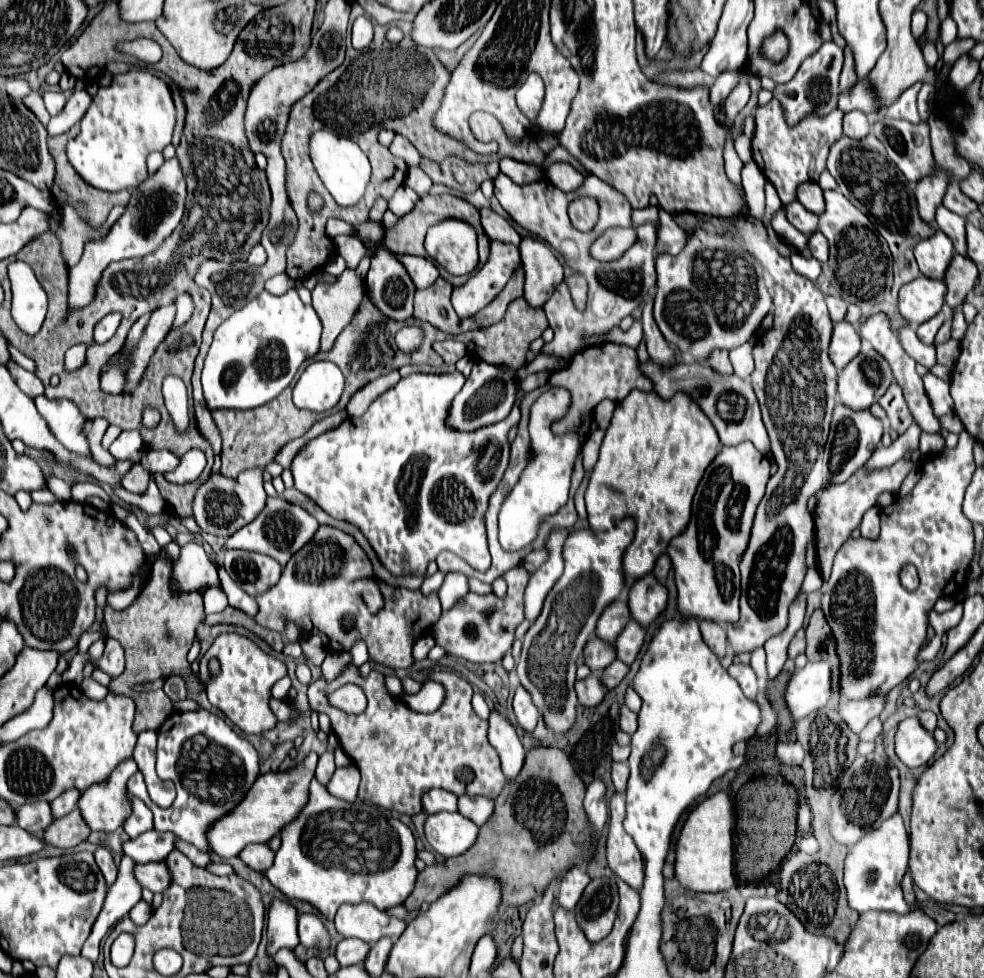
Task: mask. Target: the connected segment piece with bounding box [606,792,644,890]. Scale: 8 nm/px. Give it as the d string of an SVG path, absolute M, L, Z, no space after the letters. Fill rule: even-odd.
M614 792L610 798L610 828L606 838L606 860L614 874L618 874L626 884L640 890L644 882L640 850L636 848L632 836L622 826L624 820L624 794Z

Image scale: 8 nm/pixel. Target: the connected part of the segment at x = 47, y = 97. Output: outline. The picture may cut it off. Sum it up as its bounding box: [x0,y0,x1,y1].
[44,92,66,116]

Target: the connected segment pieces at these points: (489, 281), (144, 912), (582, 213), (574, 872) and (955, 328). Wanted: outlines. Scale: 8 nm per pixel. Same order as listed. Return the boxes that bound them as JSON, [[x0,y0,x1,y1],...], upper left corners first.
[[452,238,522,318],[130,900,152,926],[570,197,599,230],[558,866,590,910],[952,308,968,340]]

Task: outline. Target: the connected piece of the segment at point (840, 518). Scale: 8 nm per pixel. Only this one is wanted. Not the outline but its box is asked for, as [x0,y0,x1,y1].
[814,460,912,578]

